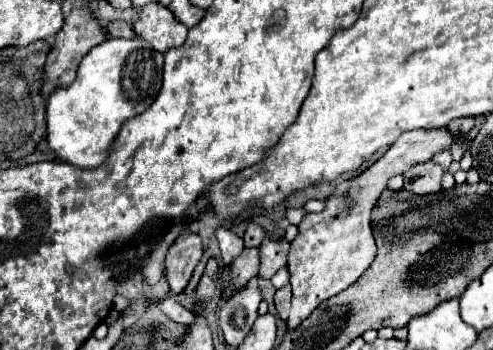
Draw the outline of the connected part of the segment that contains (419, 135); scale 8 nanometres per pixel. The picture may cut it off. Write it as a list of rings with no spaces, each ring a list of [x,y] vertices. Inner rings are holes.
[[[412,130],[402,134],[394,146],[388,148],[388,152],[376,160],[370,168],[366,168],[358,178],[352,178],[348,182],[342,182],[336,186],[334,194],[326,200],[326,210],[320,214],[308,214],[302,224],[298,226],[298,236],[296,240],[290,244],[288,250],[288,270],[290,270],[290,285],[292,288],[292,312],[289,311],[289,317],[286,321],[288,330],[295,330],[298,324],[302,324],[302,320],[306,320],[316,308],[318,304],[322,304],[324,300],[336,296],[338,292],[346,290],[348,286],[352,286],[374,262],[376,258],[376,242],[372,236],[372,226],[370,226],[370,212],[376,206],[380,194],[386,190],[386,184],[392,176],[406,172],[406,168],[412,168],[418,162],[426,162],[432,158],[434,152],[446,150],[450,148],[454,142],[458,142],[462,136],[452,136],[448,130]]]

